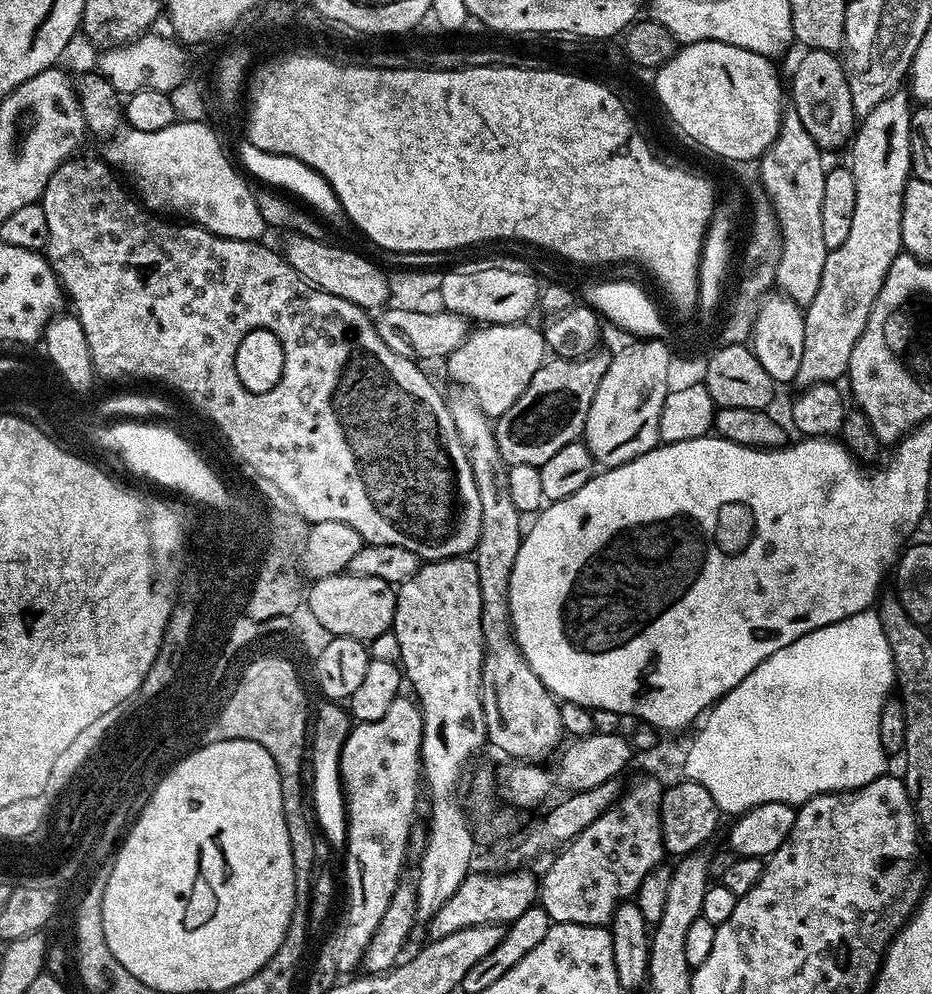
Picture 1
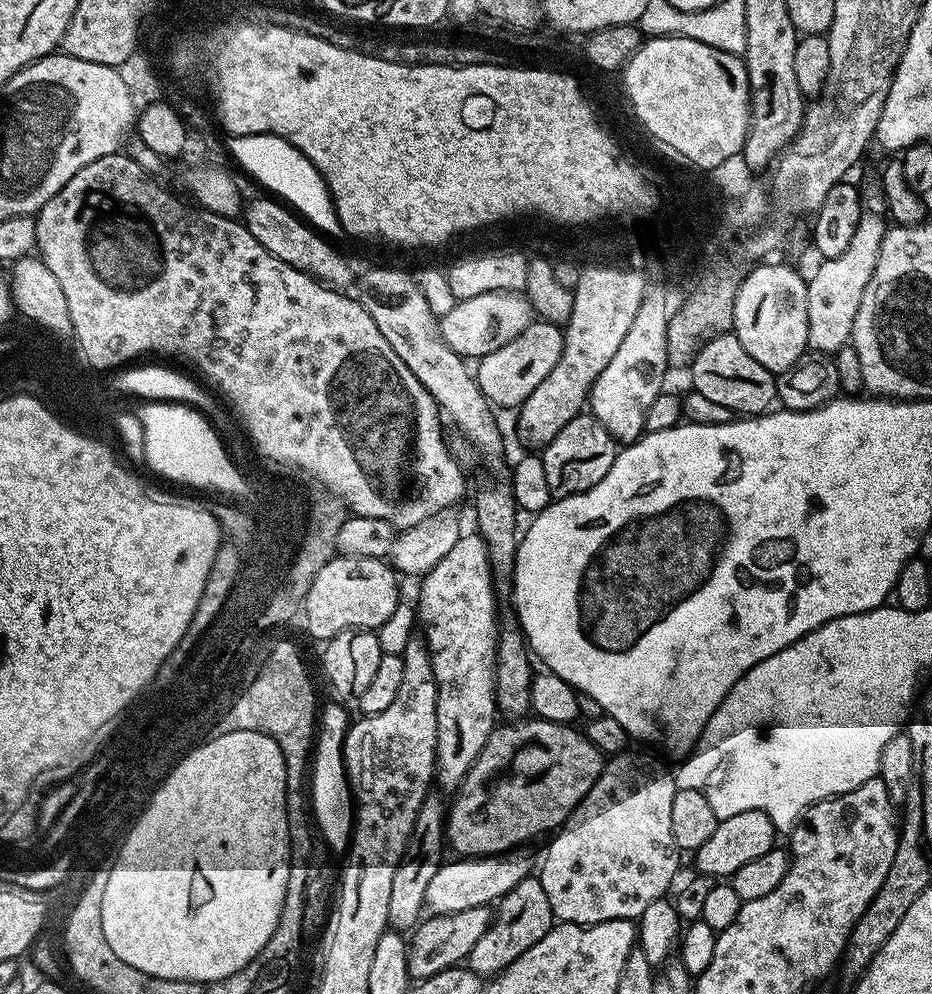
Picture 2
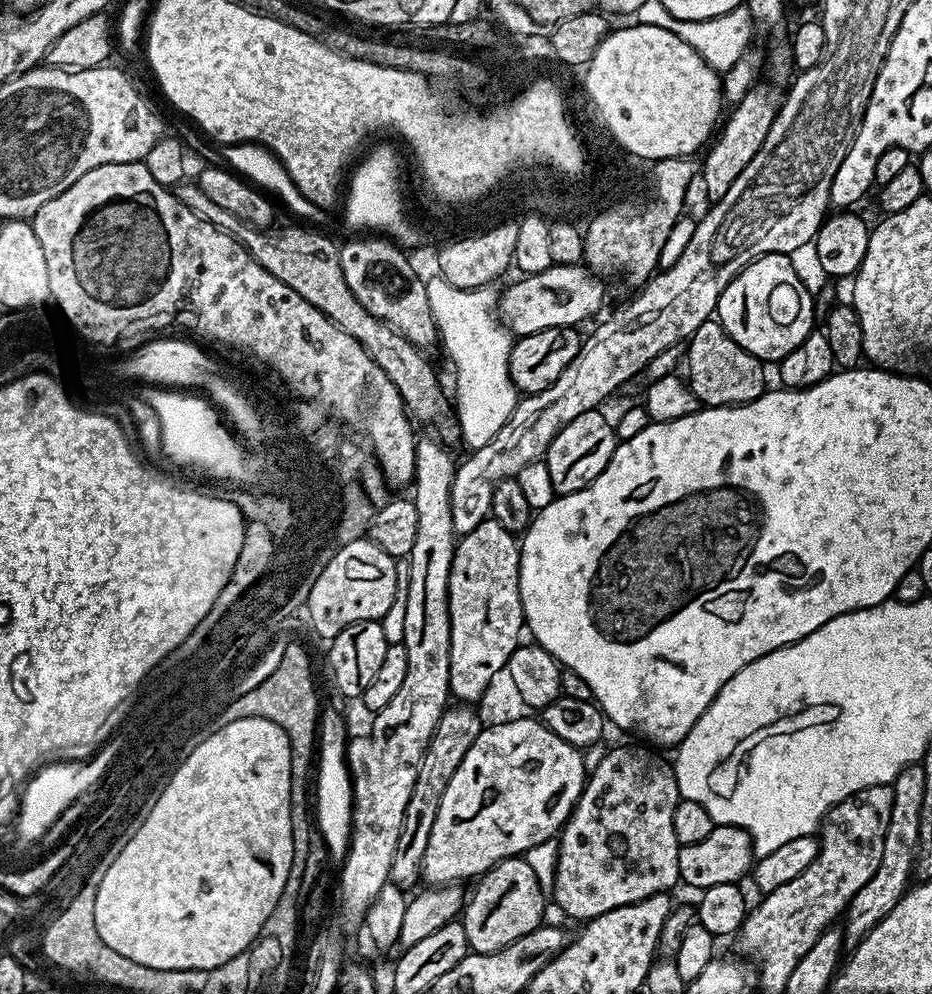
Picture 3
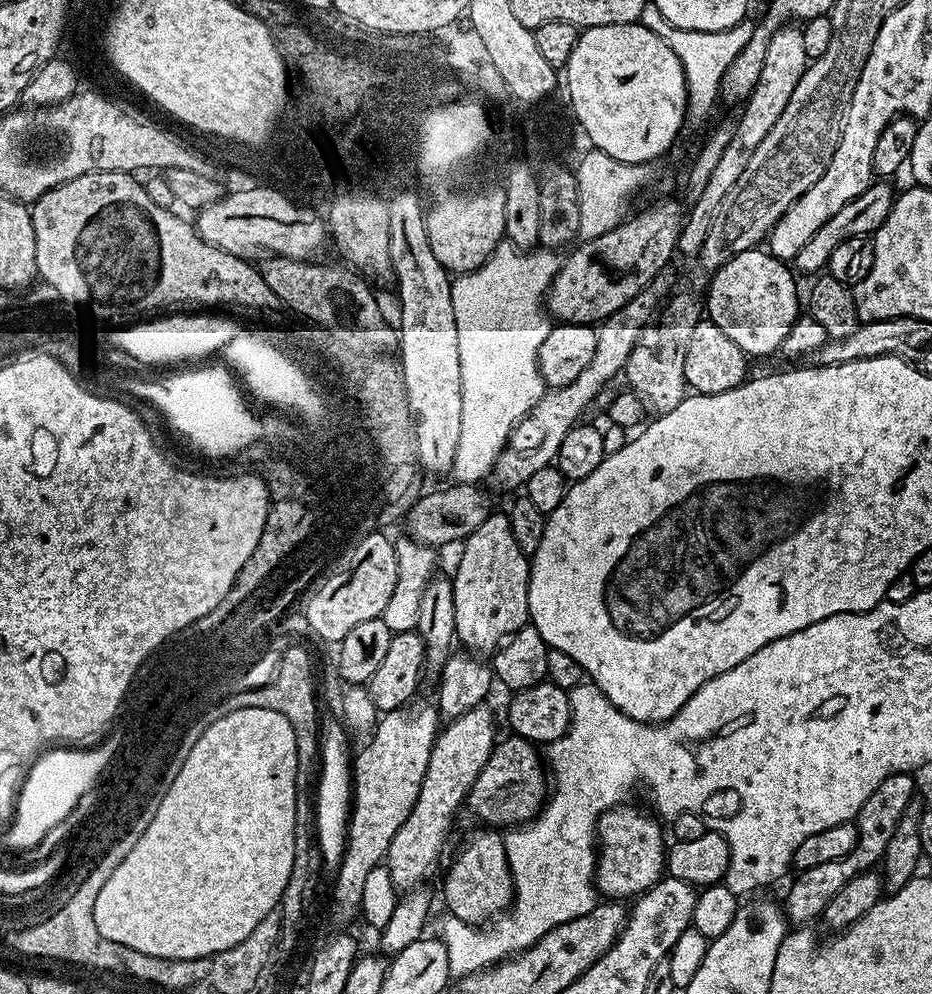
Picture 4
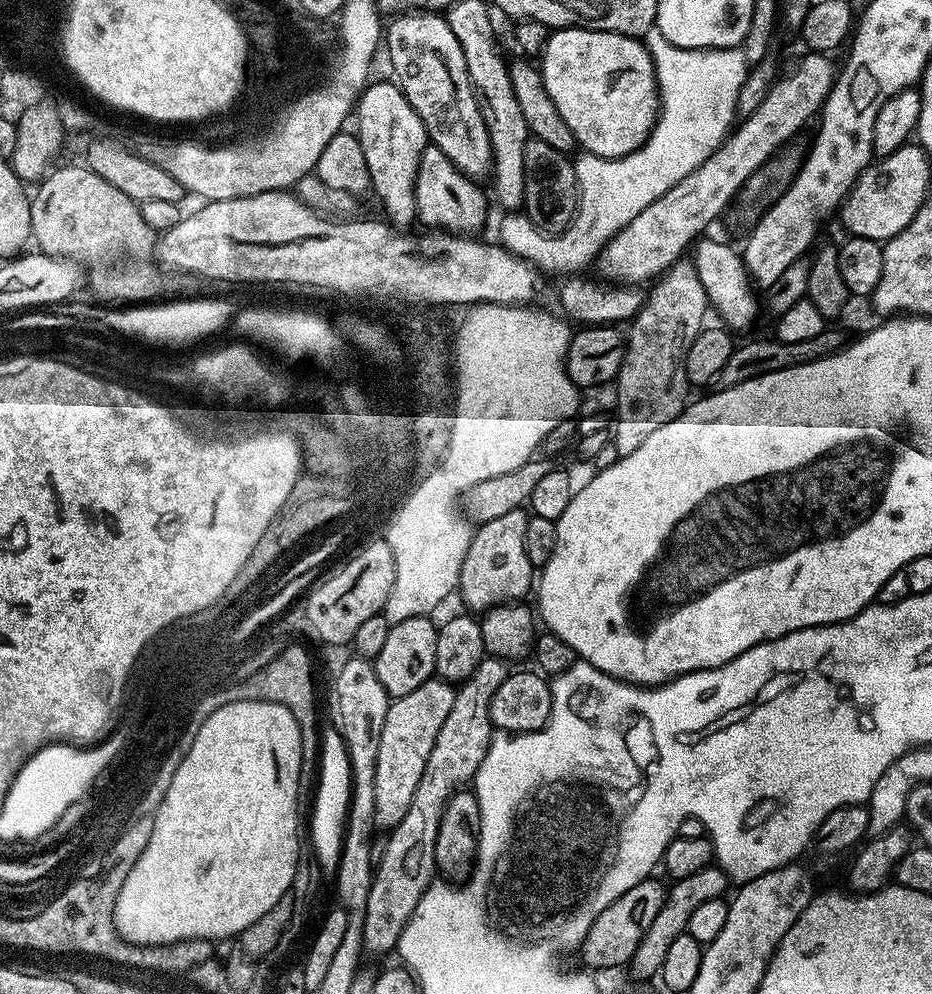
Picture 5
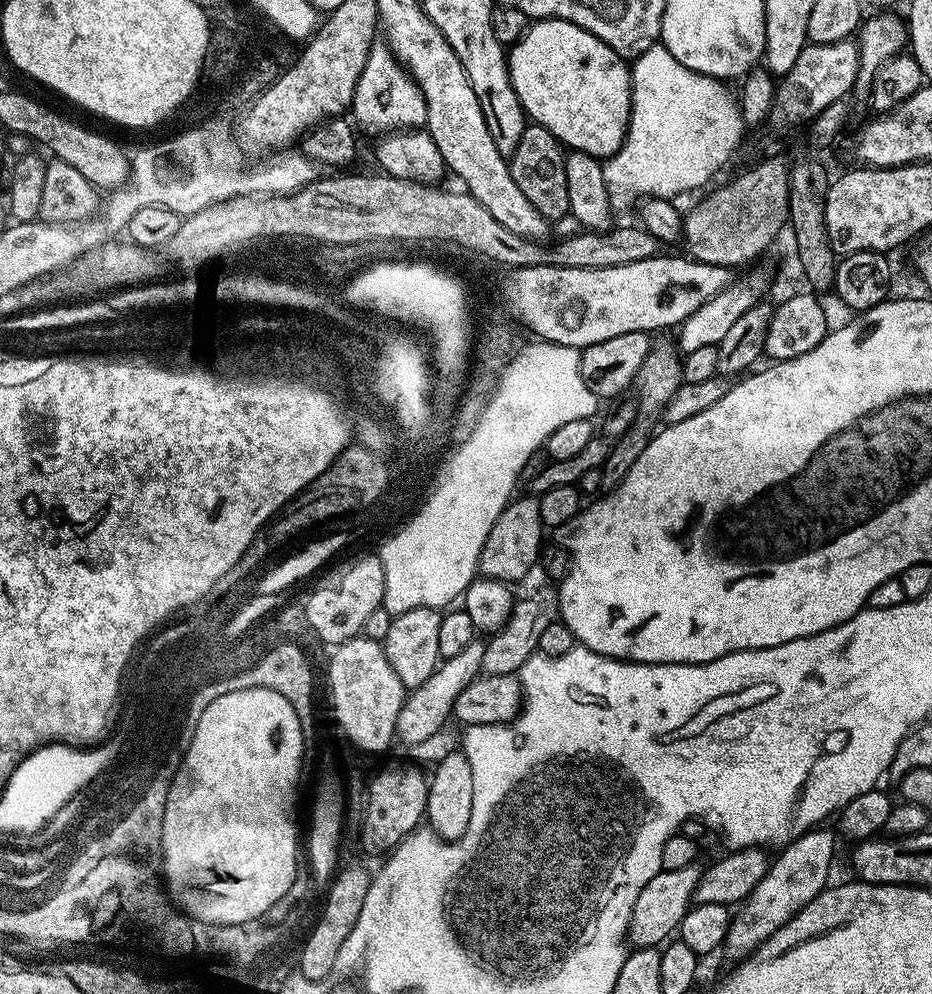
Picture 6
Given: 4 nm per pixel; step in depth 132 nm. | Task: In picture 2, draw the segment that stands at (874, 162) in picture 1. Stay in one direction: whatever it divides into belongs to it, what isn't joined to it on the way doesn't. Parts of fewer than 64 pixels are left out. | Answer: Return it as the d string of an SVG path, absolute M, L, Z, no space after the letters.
M872 210L865 211L846 251L838 254L838 258L823 259L818 274L807 280L808 346L813 353L835 354L852 339L854 314L858 314L858 302L862 302L866 282L870 282L870 274L874 274L874 266L878 264L878 254L886 231L885 217L881 216Z

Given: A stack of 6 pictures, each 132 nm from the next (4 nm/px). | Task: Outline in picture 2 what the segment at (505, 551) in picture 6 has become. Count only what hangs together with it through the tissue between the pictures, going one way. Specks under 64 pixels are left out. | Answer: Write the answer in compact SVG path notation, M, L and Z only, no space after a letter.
M479 534L461 535L460 541L419 581L418 628L430 654L430 666L434 666L434 678L438 686L438 742L434 780L448 791L455 793L466 778L470 766L482 754L486 738L490 738L498 724L496 706L496 633L498 631L498 601L492 585L492 567L484 540Z

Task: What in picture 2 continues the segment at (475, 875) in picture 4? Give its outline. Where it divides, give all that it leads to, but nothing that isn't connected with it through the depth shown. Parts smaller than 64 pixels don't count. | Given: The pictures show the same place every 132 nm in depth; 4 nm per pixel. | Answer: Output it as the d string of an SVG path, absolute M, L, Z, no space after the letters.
M527 878L518 882L495 905L492 925L488 927L486 934L482 934L482 938L478 938L478 942L474 942L474 950L470 950L466 967L481 978L499 976L515 960L522 958L522 954L526 954L530 946L542 942L553 923L550 901L546 899L546 890L542 890L542 882L538 878Z

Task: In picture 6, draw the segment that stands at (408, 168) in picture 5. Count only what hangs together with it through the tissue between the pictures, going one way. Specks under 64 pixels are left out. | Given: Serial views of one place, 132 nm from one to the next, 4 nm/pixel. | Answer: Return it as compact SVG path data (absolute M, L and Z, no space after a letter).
M384 42L373 44L366 58L366 66L362 66L362 74L354 90L350 116L361 129L364 127L366 131L376 132L375 134L387 134L397 130L420 130L425 127L426 98L408 69L396 59L395 54Z

